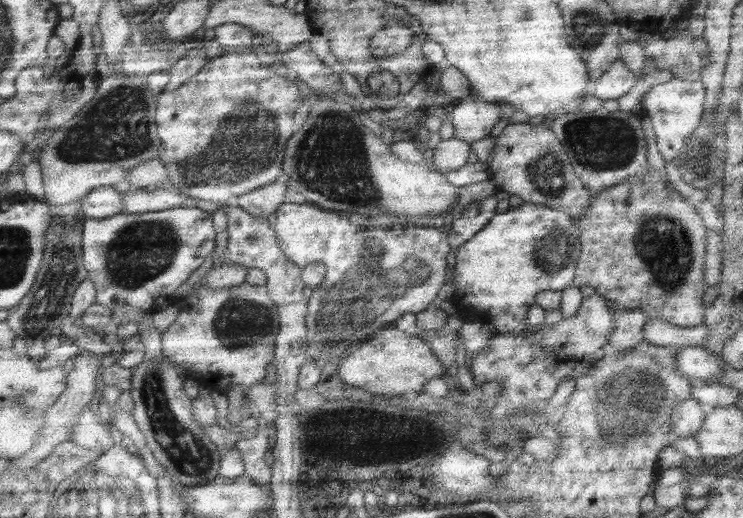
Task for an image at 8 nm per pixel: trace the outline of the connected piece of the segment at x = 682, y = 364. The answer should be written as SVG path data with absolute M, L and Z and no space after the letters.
M702 346L676 348L675 361L677 369L691 382L692 387L706 385L726 367L719 355L706 351Z

